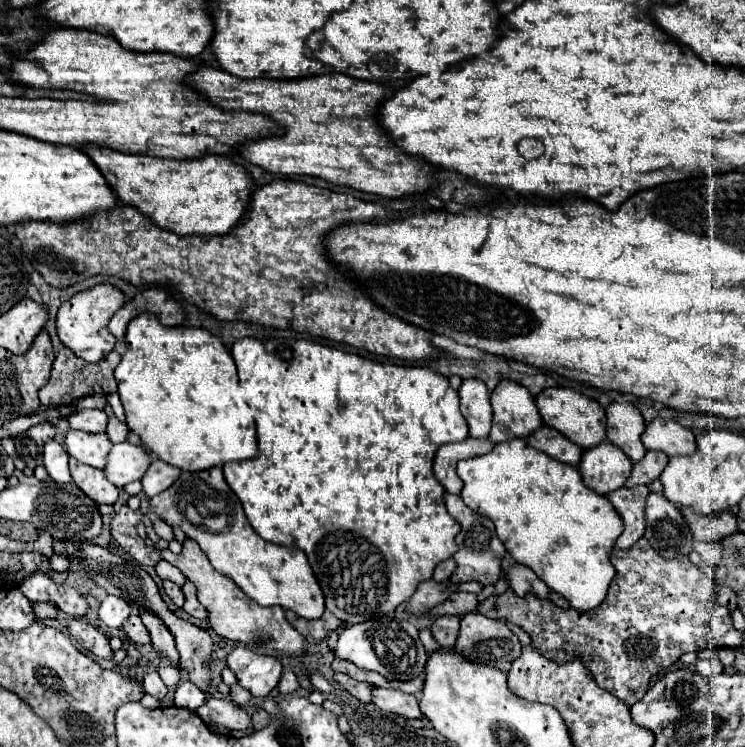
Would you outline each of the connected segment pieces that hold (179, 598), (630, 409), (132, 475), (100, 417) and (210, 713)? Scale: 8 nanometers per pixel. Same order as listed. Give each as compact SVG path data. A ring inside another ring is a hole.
M164 581L164 591L166 591L166 595L178 605L178 607L182 607L184 605L184 595L182 595L182 589L176 585L176 583L172 583L172 581Z
M614 401L606 407L608 439L616 447L620 447L632 459L632 463L638 463L646 453L646 449L640 441L644 427L646 427L646 423L634 405L630 405L626 401Z
M124 441L112 447L104 473L108 481L112 481L116 487L122 489L132 481L140 481L148 471L150 463L152 463L152 457L142 447L130 445L128 441Z
M82 409L68 417L70 429L86 431L86 433L104 433L108 423L108 415L100 409Z
M206 699L206 703L196 711L204 721L212 719L222 727L228 729L238 729L238 731L250 731L252 729L252 719L250 715L238 707L232 701L224 699Z

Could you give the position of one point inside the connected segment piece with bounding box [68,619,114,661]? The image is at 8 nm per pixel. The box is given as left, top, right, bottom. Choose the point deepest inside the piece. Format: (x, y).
(92, 639)

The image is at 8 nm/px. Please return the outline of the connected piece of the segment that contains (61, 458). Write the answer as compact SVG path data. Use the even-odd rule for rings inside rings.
M48 441L44 445L44 467L56 483L70 483L72 481L70 471L68 471L68 453L56 441Z

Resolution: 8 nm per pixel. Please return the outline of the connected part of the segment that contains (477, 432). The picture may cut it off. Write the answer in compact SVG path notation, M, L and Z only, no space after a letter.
M464 379L460 389L460 411L470 427L470 437L488 437L492 425L490 393L480 379Z

